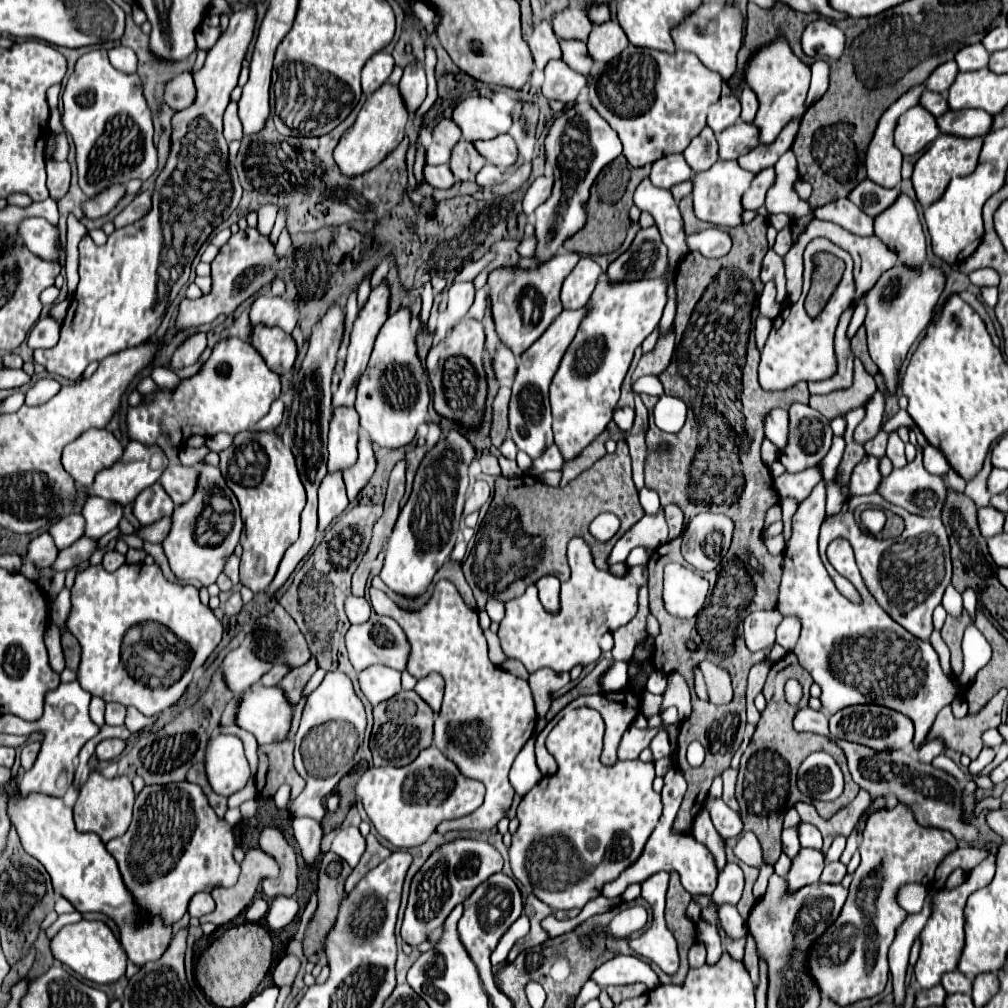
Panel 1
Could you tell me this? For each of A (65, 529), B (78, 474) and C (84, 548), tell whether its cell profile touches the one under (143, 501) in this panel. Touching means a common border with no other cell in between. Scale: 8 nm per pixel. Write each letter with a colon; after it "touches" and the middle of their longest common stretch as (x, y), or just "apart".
A: apart
B: apart
C: apart

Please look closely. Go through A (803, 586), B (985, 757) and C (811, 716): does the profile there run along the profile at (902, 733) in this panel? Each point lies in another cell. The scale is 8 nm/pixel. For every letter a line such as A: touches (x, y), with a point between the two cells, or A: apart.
A: touches (886, 707)
B: apart
C: touches (828, 726)

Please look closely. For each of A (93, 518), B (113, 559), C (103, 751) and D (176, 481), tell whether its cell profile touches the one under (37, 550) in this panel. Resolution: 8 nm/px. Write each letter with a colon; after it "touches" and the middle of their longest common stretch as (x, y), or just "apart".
A: apart
B: apart
C: apart
D: apart

